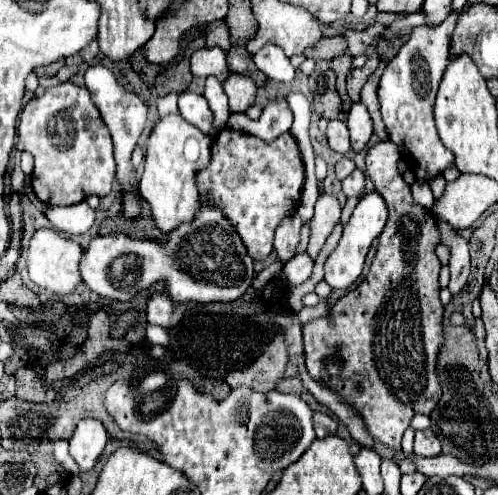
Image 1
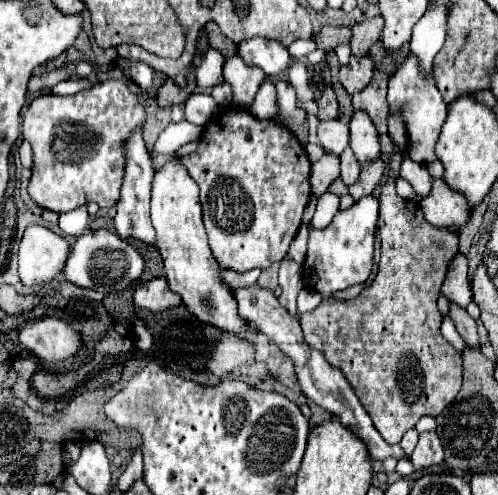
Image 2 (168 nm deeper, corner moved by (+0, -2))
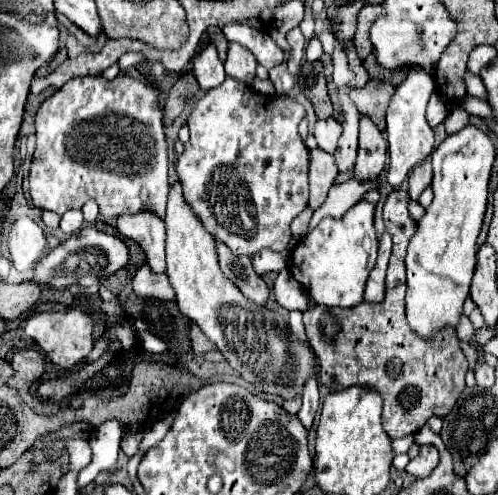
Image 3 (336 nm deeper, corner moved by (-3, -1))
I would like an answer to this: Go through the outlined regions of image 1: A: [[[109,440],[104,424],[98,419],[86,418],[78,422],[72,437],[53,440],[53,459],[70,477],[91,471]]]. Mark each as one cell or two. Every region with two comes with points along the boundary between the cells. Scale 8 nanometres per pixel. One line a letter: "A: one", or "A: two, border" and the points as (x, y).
A: two, border (67, 439), (68, 453), (81, 472)

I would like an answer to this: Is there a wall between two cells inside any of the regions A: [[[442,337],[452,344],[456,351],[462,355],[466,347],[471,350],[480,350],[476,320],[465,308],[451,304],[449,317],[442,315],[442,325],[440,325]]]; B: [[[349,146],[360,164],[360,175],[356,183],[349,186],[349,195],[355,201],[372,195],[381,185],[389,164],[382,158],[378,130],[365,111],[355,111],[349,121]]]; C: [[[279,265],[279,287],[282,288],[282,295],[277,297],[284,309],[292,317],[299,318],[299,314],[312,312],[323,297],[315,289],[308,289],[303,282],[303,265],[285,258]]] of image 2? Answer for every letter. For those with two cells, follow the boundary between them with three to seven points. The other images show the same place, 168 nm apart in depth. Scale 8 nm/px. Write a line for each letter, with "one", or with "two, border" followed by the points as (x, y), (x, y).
A: two, border (449, 316), (459, 336), (467, 346)
B: one
C: two, border (305, 287), (299, 291), (296, 298), (296, 308), (299, 313)

